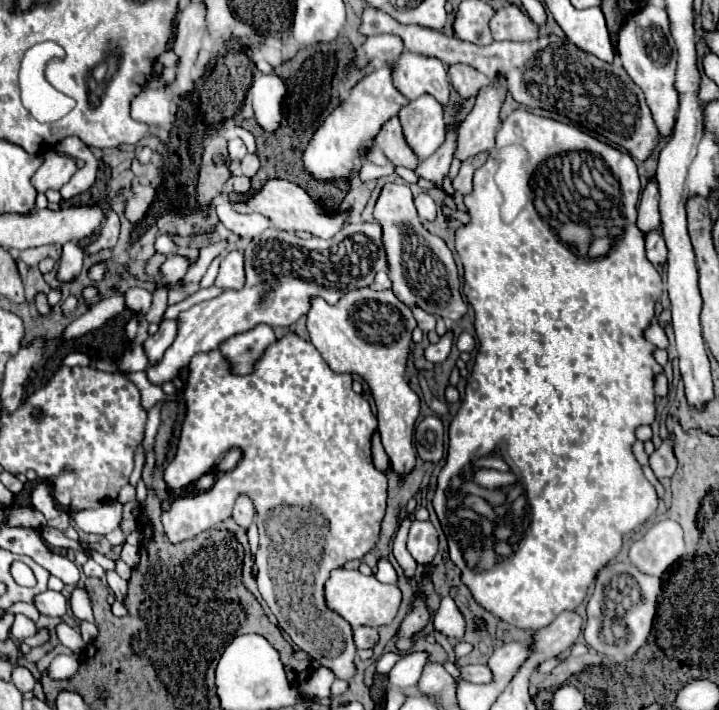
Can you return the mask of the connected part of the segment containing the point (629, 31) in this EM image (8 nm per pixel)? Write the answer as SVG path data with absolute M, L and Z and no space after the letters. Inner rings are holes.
M650 2L650 4L646 4L646 8L642 8L642 12L638 12L638 16L630 16L630 20L626 20L626 24L622 24L622 28L618 28L616 50L618 50L618 56L620 56L620 62L622 62L624 70L632 78L632 82L642 88L660 134L668 136L674 128L674 116L676 116L676 110L678 110L678 90L674 88L676 50L672 46L670 20L666 20L666 10L658 8ZM648 32L652 32L652 36L662 36L666 40L666 48L672 48L670 58L668 58L666 64L660 64L658 60L654 60L650 56L650 50L648 50L646 40L644 40L644 34L648 34Z

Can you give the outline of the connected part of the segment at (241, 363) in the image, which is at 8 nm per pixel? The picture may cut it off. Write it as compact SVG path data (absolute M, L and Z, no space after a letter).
M258 324L250 332L242 332L220 344L220 352L224 360L230 364L230 372L234 374L250 374L254 372L254 364L262 358L262 352L270 346L270 326Z

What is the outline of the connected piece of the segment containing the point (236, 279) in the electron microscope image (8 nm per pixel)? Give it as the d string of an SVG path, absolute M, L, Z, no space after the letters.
M228 252L220 266L216 286L222 290L240 290L244 286L244 256L242 252Z

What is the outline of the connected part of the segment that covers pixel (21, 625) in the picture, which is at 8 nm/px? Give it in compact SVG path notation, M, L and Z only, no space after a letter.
M16 614L16 620L14 620L14 624L12 624L12 636L14 636L18 642L22 642L24 638L34 636L34 632L36 632L36 622L30 620L30 618L26 618L24 614Z

